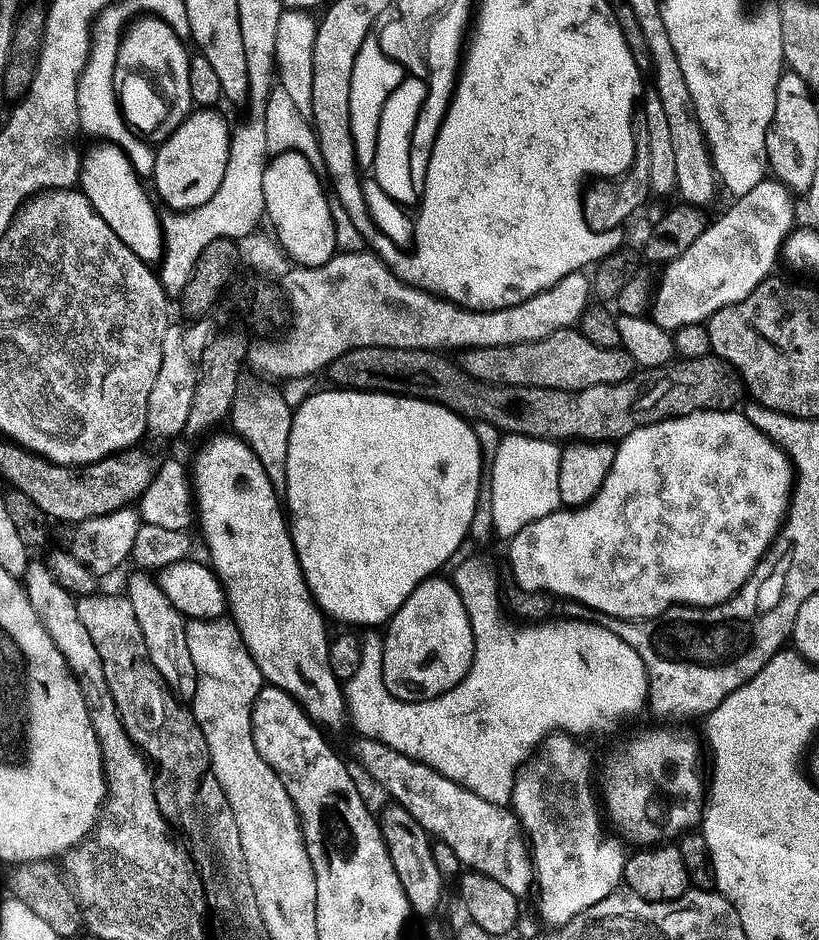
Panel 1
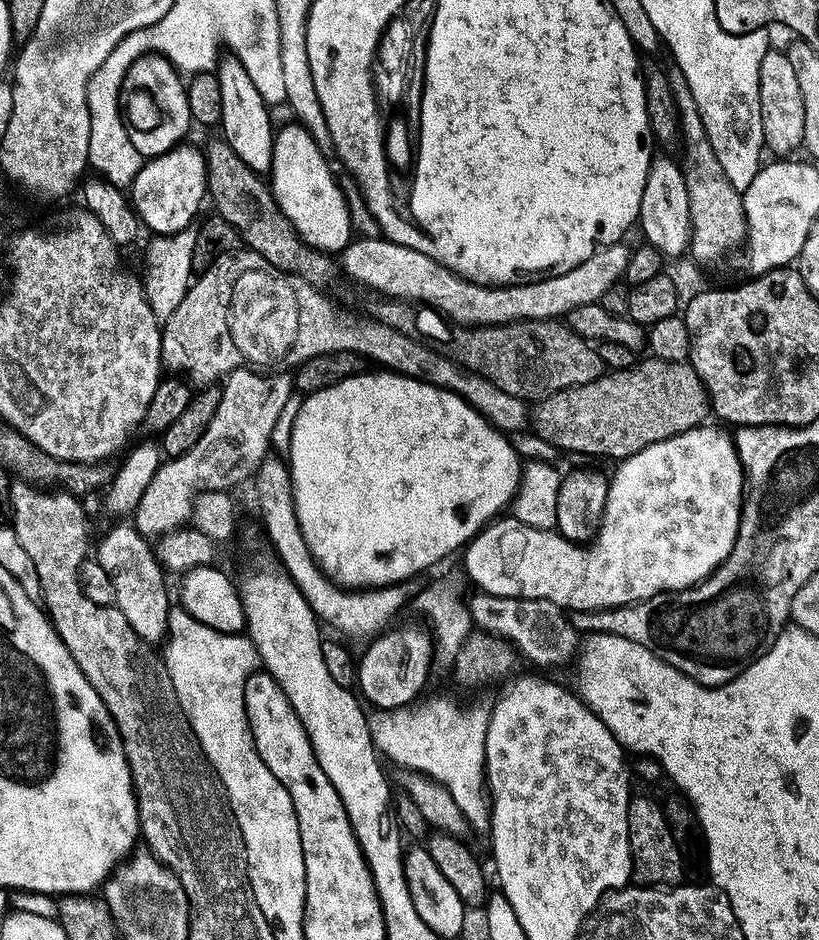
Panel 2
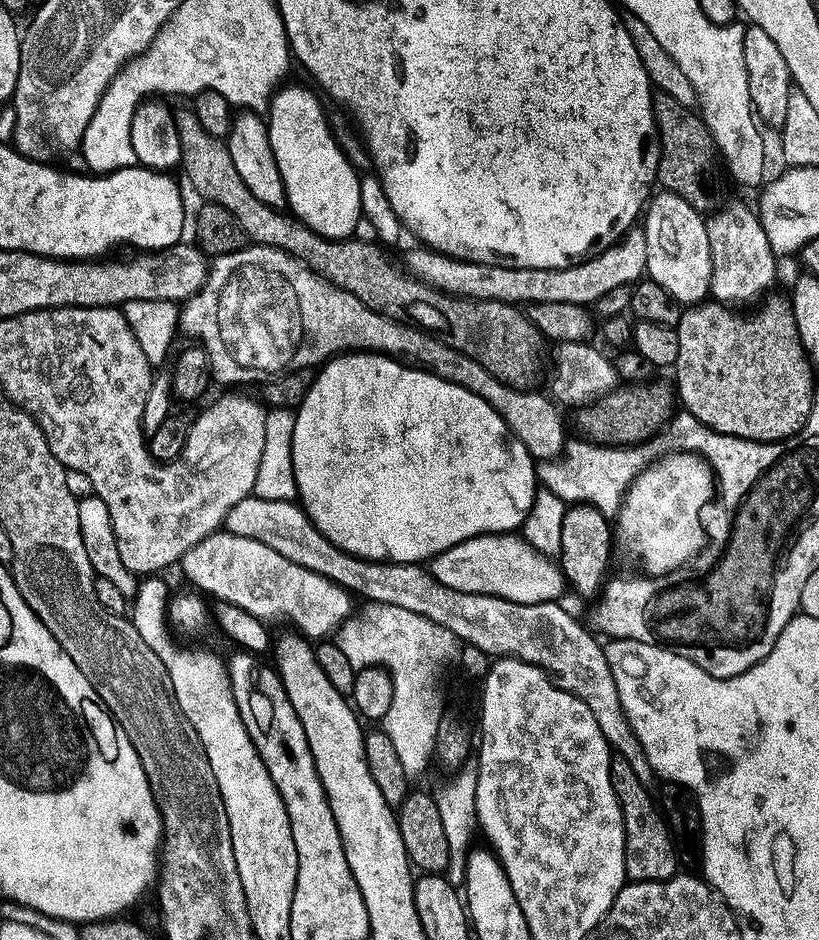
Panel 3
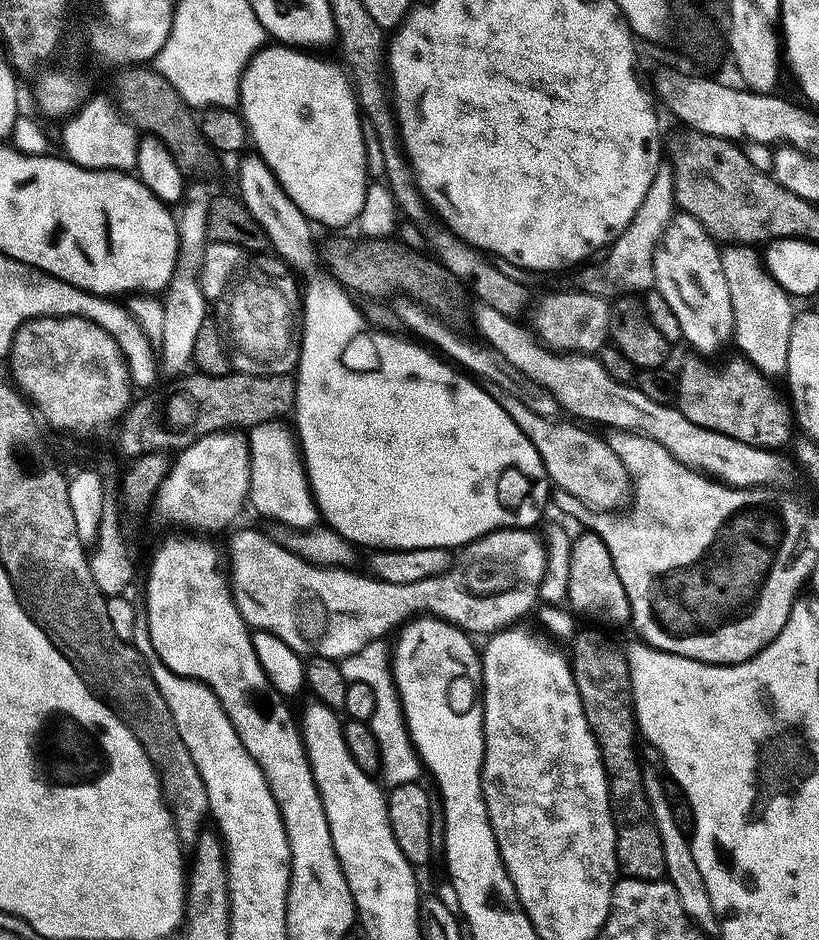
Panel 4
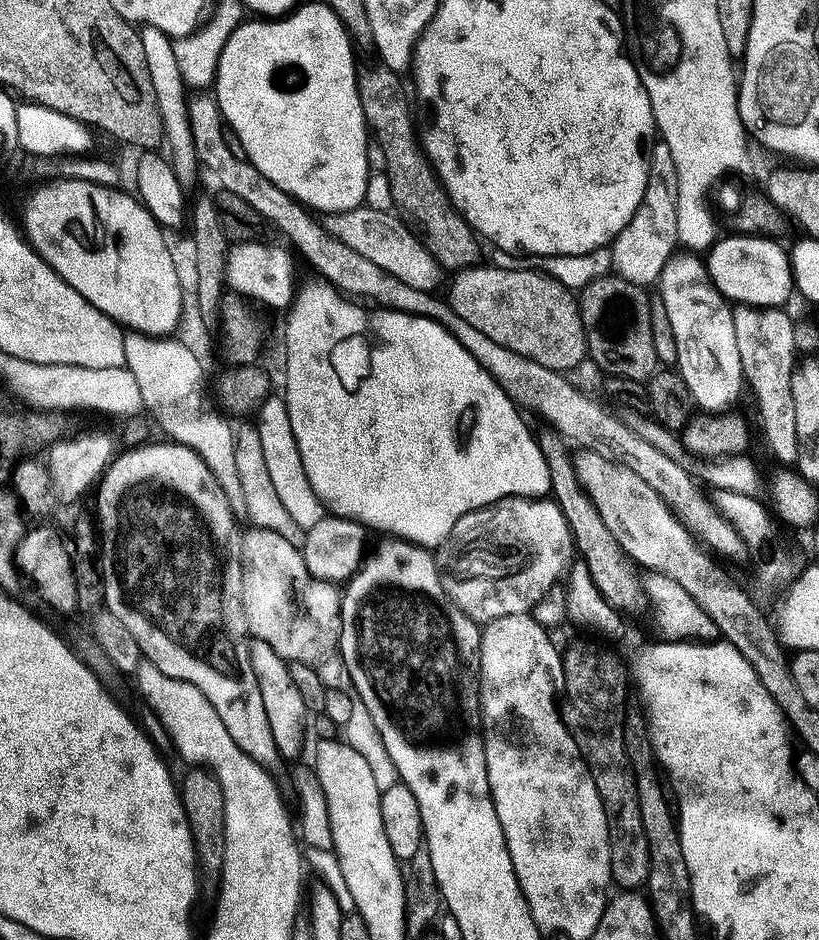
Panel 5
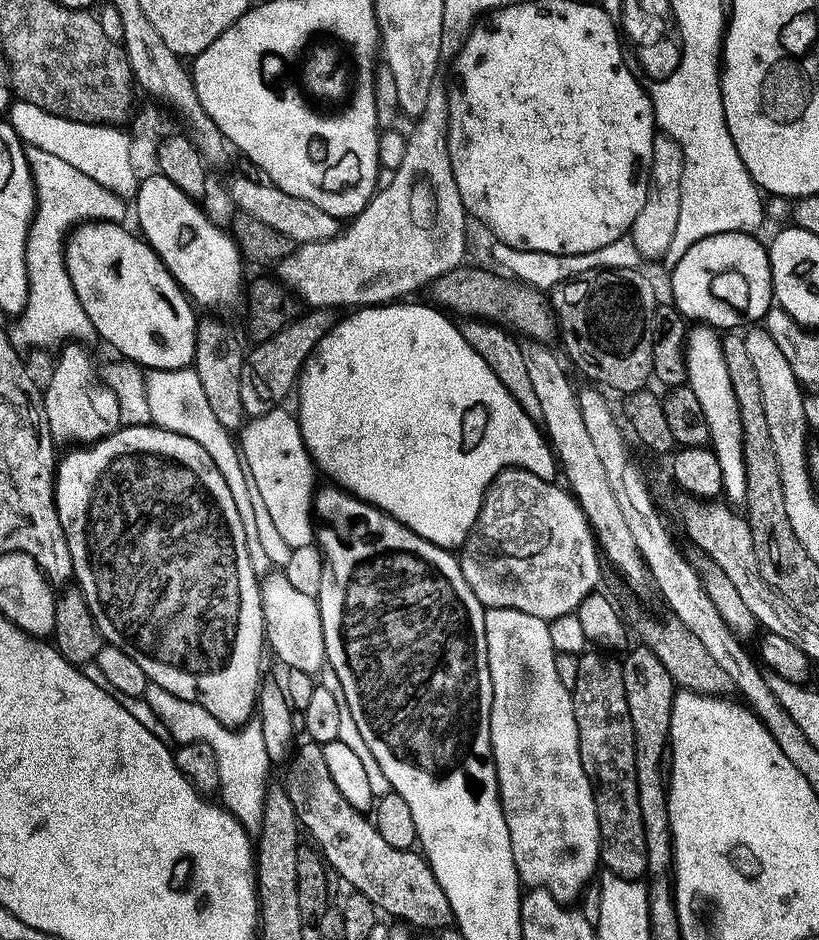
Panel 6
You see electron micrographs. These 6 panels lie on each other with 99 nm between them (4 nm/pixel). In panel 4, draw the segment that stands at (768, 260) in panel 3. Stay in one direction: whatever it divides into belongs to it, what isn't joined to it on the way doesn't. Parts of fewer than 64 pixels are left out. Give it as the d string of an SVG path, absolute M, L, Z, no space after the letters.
M728 246L723 249L722 255L726 282L730 286L730 302L734 310L735 347L740 347L739 355L764 377L783 377L788 370L790 334L798 315L798 308L792 305L795 304L793 297L772 279L761 253L755 247Z

